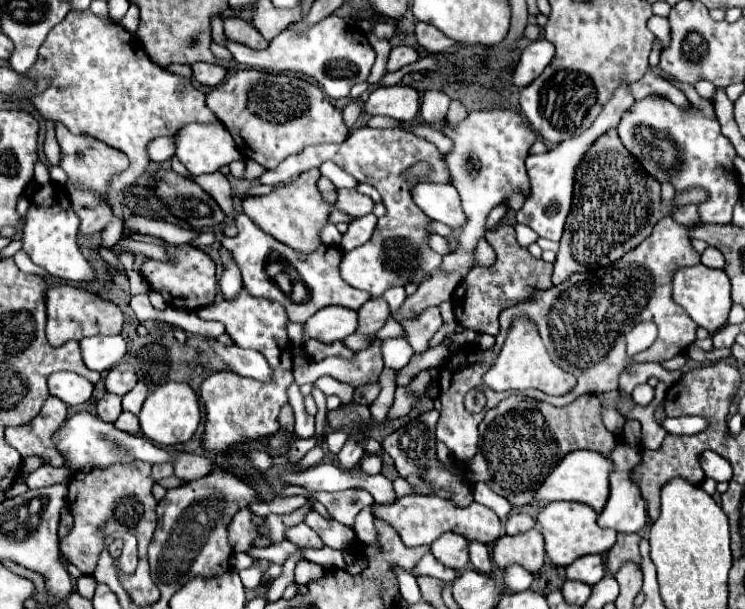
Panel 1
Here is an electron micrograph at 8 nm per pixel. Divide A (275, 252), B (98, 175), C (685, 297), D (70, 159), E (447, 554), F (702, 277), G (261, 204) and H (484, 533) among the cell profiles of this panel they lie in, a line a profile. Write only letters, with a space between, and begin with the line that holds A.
A
B D
C F
E
G
H

